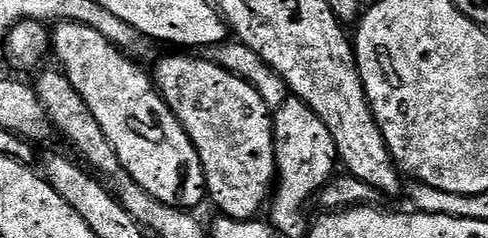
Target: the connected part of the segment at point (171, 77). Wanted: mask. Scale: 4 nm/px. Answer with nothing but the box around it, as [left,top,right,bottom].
[154,54,276,220]

